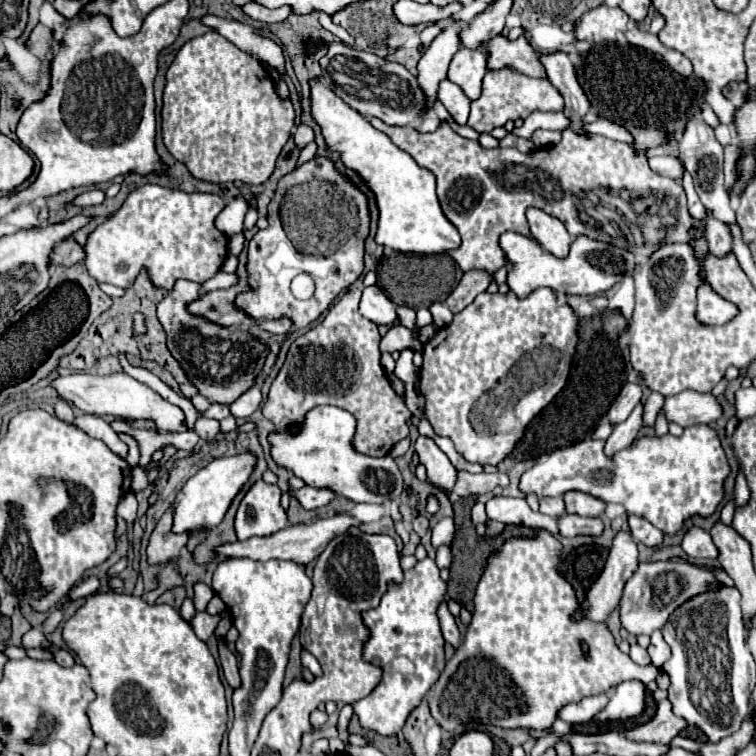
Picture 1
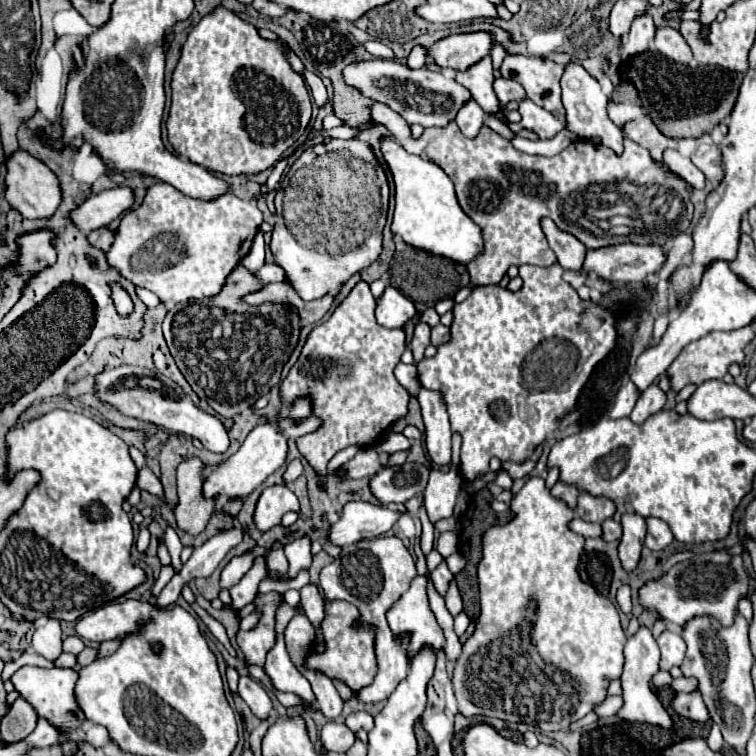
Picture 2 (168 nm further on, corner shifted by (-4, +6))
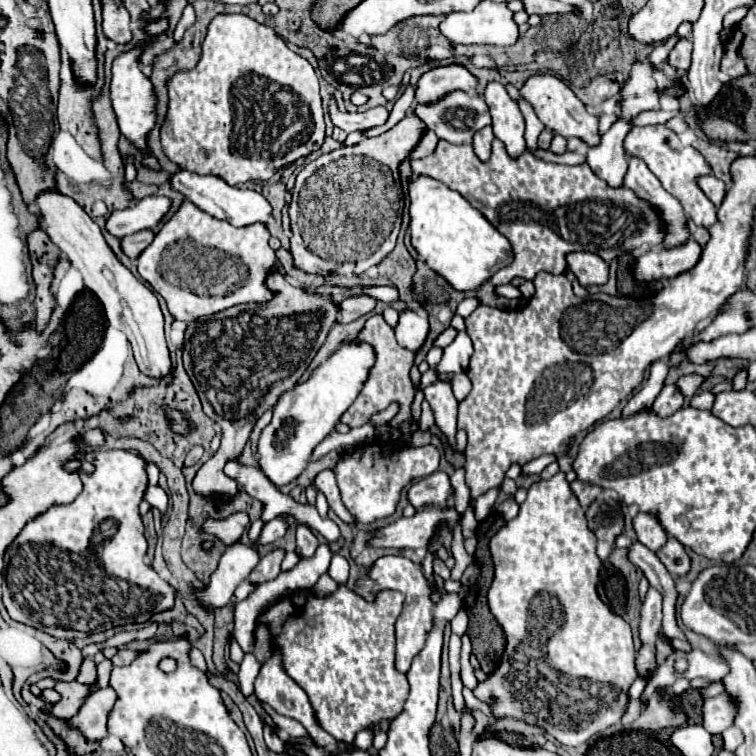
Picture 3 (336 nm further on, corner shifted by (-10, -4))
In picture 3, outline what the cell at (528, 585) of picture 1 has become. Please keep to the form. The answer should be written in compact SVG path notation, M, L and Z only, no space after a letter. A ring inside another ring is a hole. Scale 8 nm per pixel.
M565 472L551 480L531 484L519 514L509 520L489 542L495 562L495 578L487 600L493 616L505 630L507 646L497 670L481 682L473 694L489 702L503 718L521 718L555 736L563 746L579 746L593 734L617 724L629 704L629 688L639 676L635 670L635 646L629 624L613 614L597 594L601 560L595 554L597 538L589 530L585 510L579 506Z

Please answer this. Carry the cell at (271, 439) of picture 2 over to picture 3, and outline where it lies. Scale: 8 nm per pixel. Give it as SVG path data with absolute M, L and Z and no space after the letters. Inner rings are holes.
M345 340L305 382L295 384L279 396L279 402L273 406L273 420L259 438L259 466L275 486L291 484L305 470L315 446L335 428L351 402L359 396L373 364L375 350L371 344Z

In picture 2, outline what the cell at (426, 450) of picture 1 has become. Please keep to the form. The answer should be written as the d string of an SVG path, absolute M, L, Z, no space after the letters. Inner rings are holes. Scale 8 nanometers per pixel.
M421 388L417 400L423 410L427 454L433 464L447 466L451 462L451 428L441 394Z

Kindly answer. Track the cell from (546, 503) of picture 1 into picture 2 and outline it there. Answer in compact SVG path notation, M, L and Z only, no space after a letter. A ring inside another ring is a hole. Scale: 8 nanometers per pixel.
M557 482L553 488L551 488L551 494L559 500L563 500L569 508L575 508L577 504L577 494L579 490L575 486L569 486L569 484L563 484L563 482Z

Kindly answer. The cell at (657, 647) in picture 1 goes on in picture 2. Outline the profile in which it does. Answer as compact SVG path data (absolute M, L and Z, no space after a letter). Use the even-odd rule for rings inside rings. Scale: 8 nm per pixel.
M665 630L659 638L657 644L661 648L661 670L669 670L673 666L681 666L683 656L685 656L685 642L679 634Z

